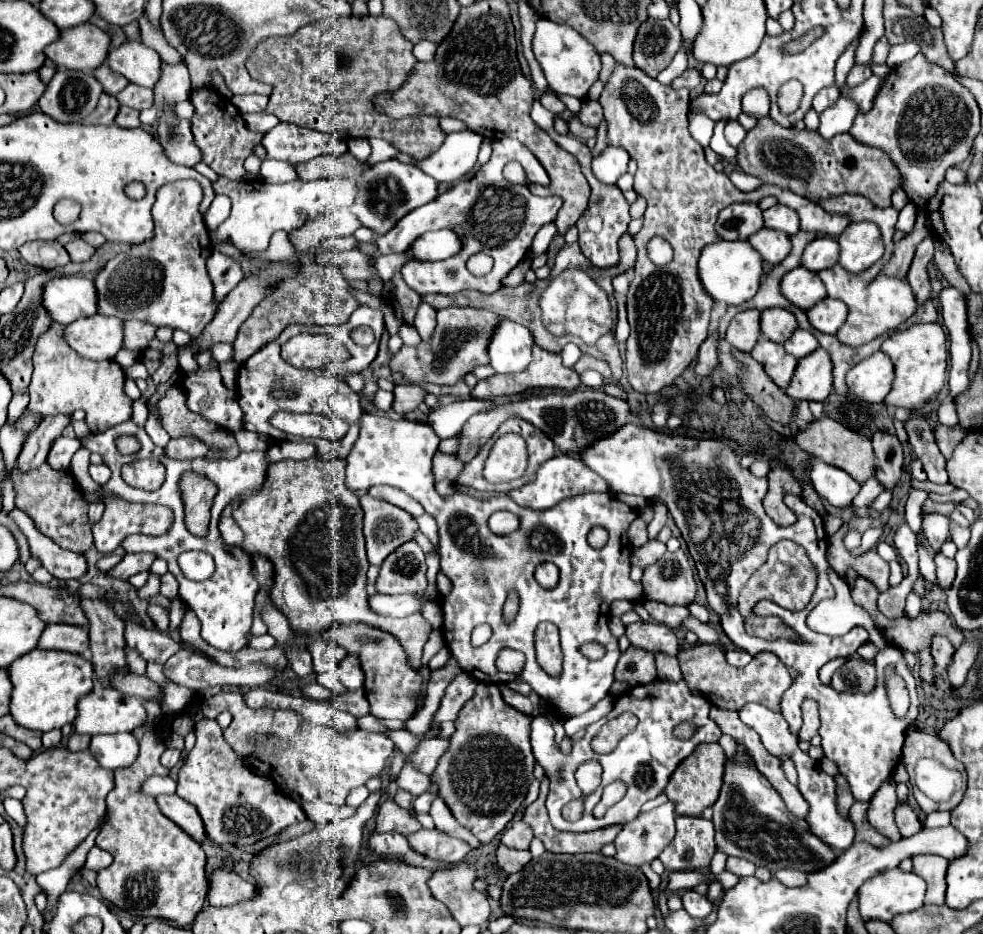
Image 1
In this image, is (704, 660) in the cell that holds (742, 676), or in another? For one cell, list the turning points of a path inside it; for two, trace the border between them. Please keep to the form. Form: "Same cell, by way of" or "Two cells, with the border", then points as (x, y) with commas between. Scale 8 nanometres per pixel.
Same cell, by way of (724, 675)

